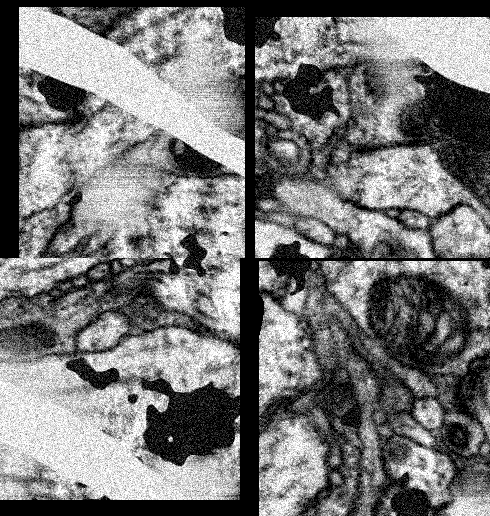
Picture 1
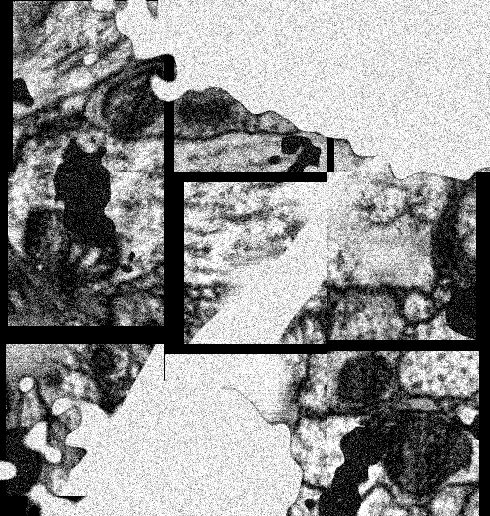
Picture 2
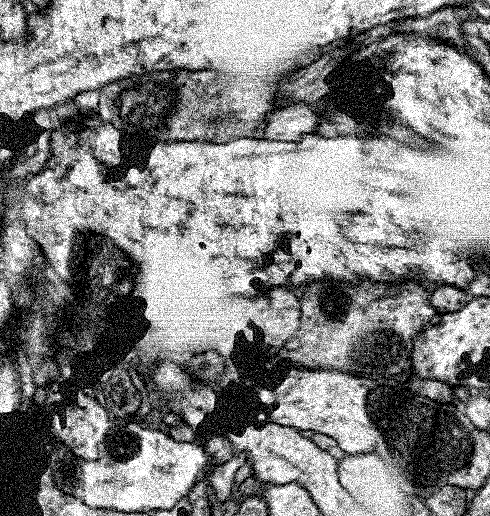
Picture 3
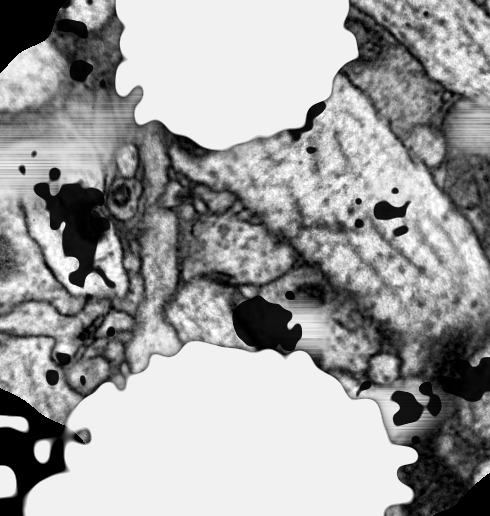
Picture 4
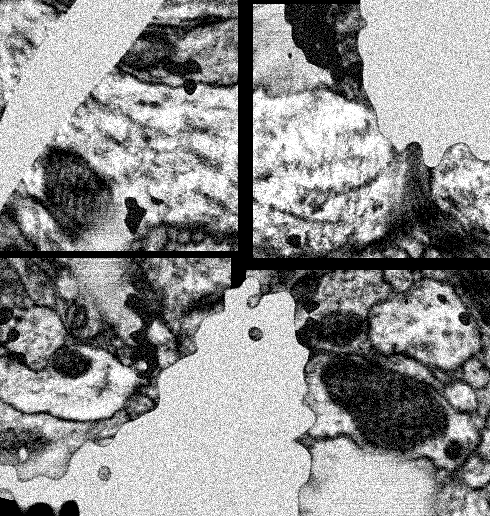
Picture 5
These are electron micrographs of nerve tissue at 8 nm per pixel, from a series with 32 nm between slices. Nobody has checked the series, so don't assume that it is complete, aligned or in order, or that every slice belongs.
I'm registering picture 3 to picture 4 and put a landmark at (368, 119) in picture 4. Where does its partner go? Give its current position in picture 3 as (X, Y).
(214, 152)

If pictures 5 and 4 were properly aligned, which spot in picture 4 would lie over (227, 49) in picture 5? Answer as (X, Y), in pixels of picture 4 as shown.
(401, 84)

